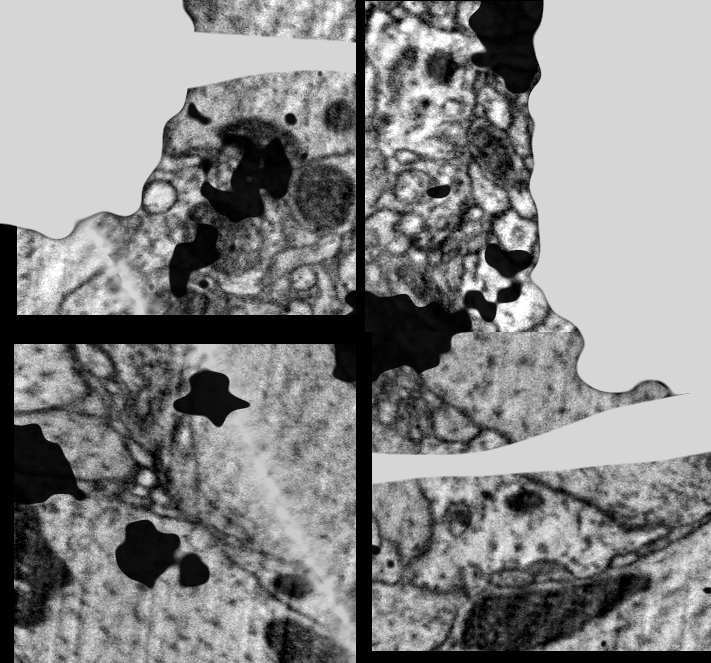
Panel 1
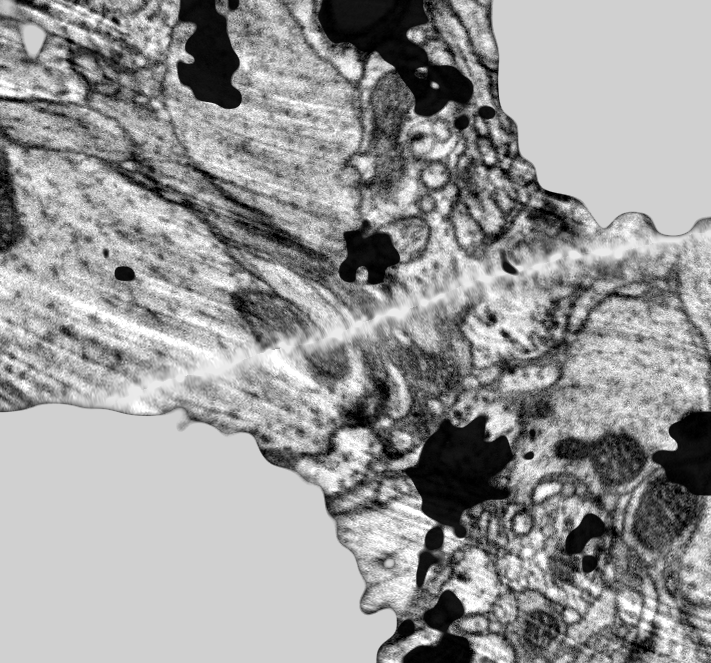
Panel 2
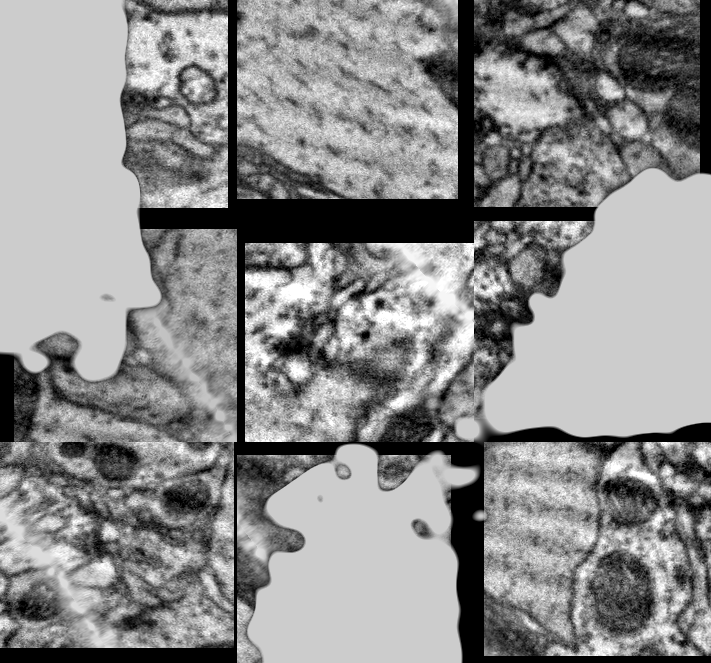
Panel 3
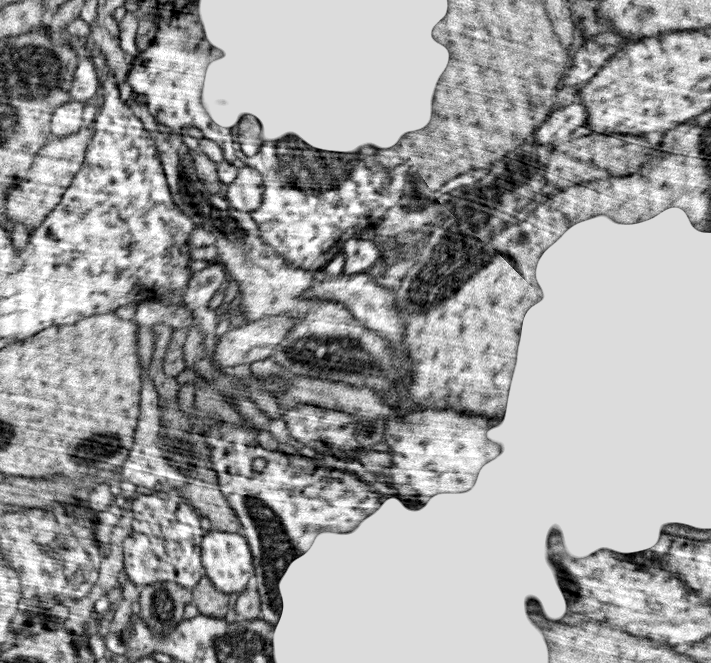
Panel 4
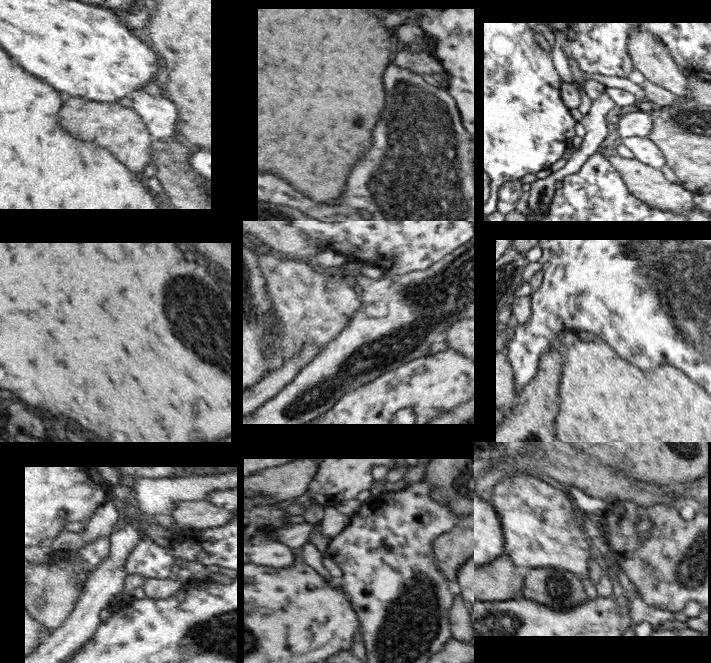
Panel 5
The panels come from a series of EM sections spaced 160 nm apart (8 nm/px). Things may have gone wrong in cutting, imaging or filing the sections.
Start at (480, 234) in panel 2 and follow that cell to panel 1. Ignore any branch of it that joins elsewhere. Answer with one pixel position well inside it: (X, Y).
(490, 196)

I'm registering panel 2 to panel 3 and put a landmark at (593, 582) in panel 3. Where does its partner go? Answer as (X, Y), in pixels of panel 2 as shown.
(353, 177)

